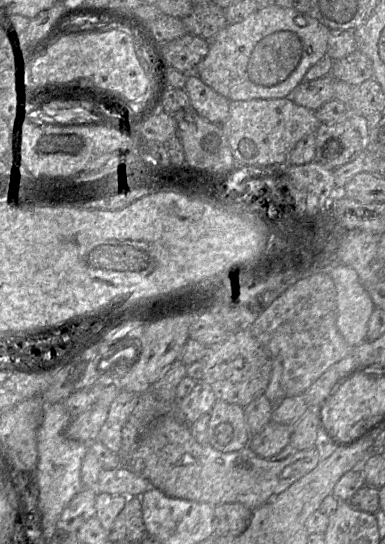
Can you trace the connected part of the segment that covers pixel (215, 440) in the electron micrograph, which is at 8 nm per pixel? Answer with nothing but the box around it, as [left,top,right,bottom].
[207,399,250,453]

